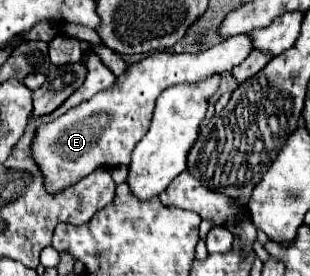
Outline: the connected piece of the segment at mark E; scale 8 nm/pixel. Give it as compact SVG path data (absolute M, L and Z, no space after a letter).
M241 33L197 55L167 51L147 53L141 61L129 65L129 69L117 77L117 83L113 87L97 93L93 99L39 127L37 139L33 143L33 157L37 163L41 163L49 191L59 191L61 187L67 187L69 183L89 175L97 167L111 169L117 165L127 165L133 147L149 129L155 101L165 89L181 83L201 83L209 75L231 71L251 51L253 39Z

